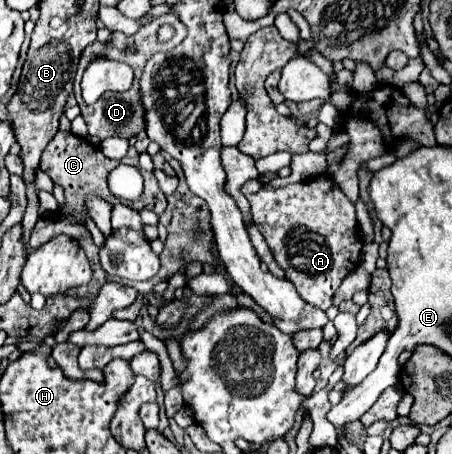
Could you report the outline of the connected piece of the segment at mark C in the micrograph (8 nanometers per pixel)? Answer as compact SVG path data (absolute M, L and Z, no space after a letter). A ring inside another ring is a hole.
M57 132L55 138L47 144L47 148L43 150L43 156L41 156L41 170L55 182L59 184L63 190L65 190L65 198L67 198L67 206L65 208L59 208L53 218L63 218L63 220L69 220L73 222L73 218L69 214L77 214L81 218L87 218L87 212L85 212L85 198L91 196L91 194L97 194L97 196L103 196L105 200L109 200L111 204L117 204L119 200L109 192L107 188L107 176L109 172L119 166L119 160L109 160L103 156L103 152L93 146L89 140L85 138L77 138L75 134L71 132Z

